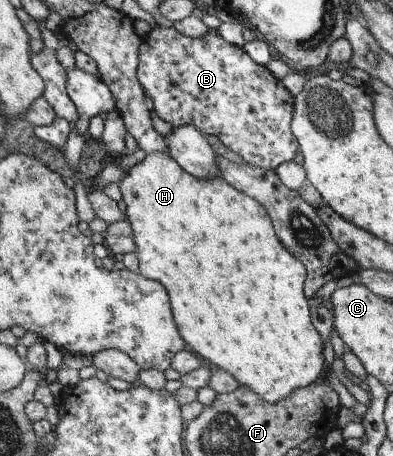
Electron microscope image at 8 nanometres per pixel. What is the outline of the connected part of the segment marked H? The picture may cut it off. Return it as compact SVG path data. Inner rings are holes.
M157 151L145 155L145 158L126 171L118 183L122 193L126 215L130 222L129 234L136 244L136 255L139 261L139 271L147 278L159 281L169 293L173 318L179 334L184 338L186 348L198 354L200 359L211 363L213 368L226 370L232 374L240 386L249 387L264 401L274 403L288 397L294 390L306 387L311 383L320 381L324 371L324 357L322 349L324 343L320 334L310 320L310 309L304 293L307 269L304 264L294 257L279 240L272 220L263 205L252 199L248 194L237 190L228 184L222 176L212 176L211 179L199 180L197 177L184 171L168 152Z

